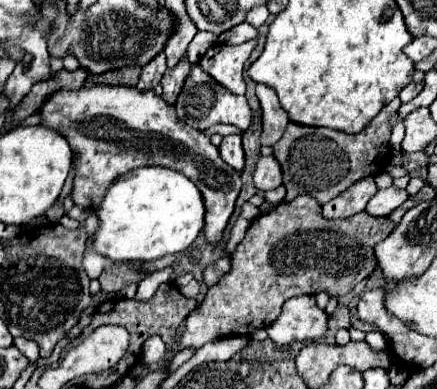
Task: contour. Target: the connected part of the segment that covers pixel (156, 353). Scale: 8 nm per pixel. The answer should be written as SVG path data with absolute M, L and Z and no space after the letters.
M152 335L146 343L144 343L144 351L142 351L142 361L146 365L152 363L162 363L166 359L166 345L158 335Z

